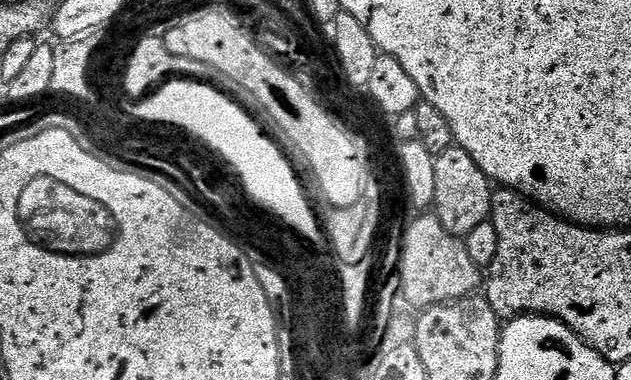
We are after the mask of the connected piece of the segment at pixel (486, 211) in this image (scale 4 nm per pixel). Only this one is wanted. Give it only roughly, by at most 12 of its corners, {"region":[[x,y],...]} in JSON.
{"region":[[458,146],[435,156],[432,207],[463,237],[492,213],[493,184]]}

